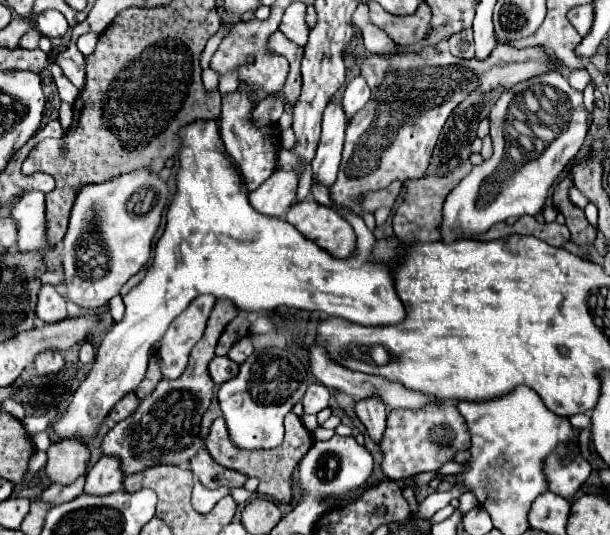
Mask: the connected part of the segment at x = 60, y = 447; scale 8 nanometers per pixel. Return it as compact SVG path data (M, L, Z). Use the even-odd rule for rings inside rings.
M57 440L57 442L53 442L49 446L47 458L49 458L49 462L45 466L45 472L47 472L49 480L51 482L59 482L59 484L71 484L81 474L85 474L89 458L91 458L91 450L89 450L89 446L83 440Z

